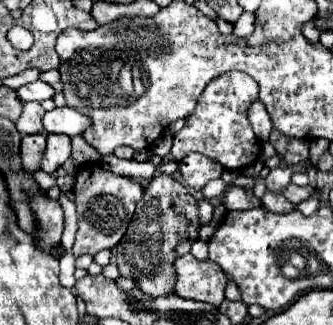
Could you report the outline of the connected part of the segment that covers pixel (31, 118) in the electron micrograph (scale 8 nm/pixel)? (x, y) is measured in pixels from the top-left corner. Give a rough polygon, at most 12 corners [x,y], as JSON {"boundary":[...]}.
{"boundary":[[26,102],[16,124],[22,136],[46,134],[44,110],[38,102]]}

